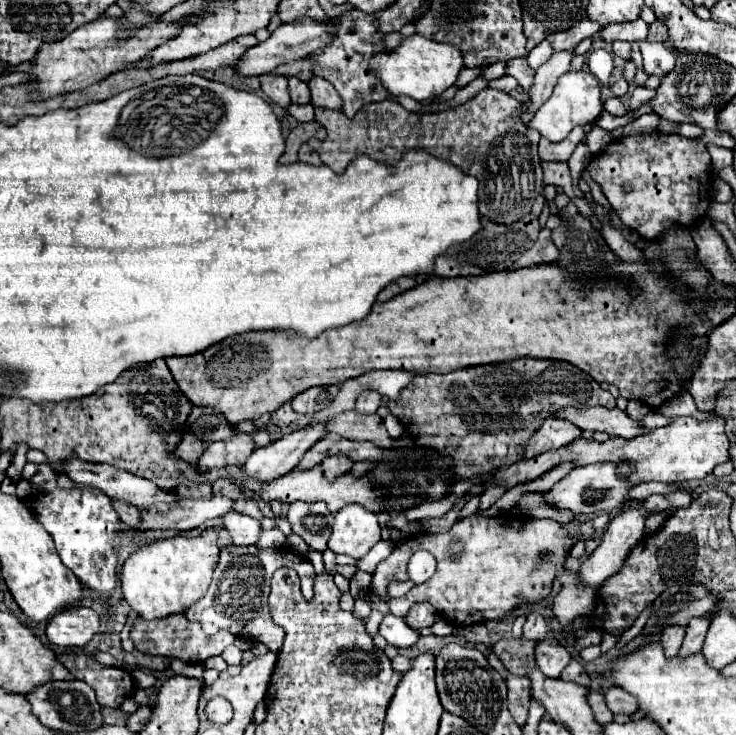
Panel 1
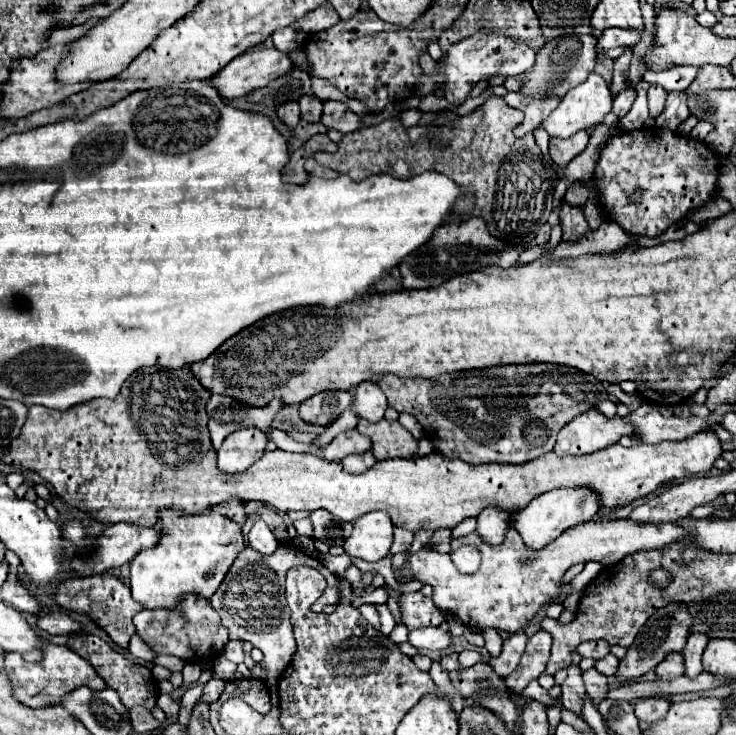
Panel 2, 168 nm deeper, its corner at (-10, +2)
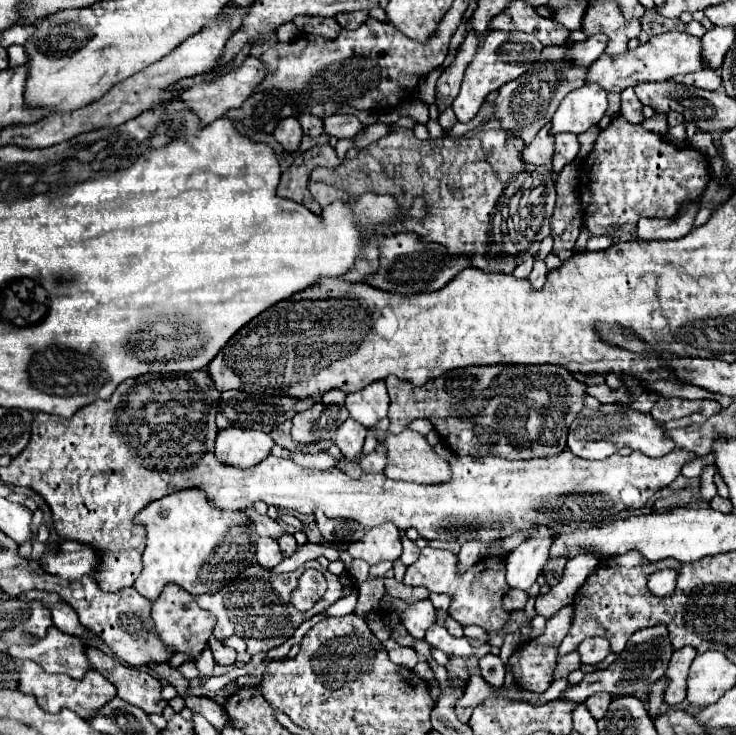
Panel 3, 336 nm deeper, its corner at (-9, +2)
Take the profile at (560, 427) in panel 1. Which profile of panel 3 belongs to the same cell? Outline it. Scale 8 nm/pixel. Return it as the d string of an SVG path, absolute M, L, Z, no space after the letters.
M601 405L599 409L581 409L575 421L571 423L569 429L569 439L567 439L567 449L575 453L577 457L583 459L605 459L613 453L617 453L621 447L631 447L639 449L641 453L649 457L663 457L667 451L675 447L675 443L667 437L663 437L663 427L645 413L639 411L623 411L617 405Z

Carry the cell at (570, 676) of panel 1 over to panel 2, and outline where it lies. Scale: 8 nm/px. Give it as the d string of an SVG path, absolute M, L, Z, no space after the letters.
M588 669L584 671L584 685L586 685L586 693L588 697L592 697L592 701L600 703L602 699L608 697L608 683L606 683L606 677L602 673L598 673L596 669Z

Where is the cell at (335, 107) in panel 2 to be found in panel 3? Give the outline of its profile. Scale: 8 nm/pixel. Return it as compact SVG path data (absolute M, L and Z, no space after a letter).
M331 115L323 119L323 123L325 123L325 133L337 139L355 137L363 129L361 121L355 115Z

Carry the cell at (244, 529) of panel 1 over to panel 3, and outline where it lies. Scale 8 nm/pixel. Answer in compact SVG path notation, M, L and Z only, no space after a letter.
M259 537L257 543L255 543L255 547L257 547L257 551L255 551L257 563L263 565L263 567L267 567L267 569L275 567L283 559L283 553L281 553L277 541L273 541L271 537Z

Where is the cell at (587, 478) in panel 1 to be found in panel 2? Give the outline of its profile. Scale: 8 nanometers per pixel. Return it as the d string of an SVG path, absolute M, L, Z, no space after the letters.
M556 489L556 491L548 491L540 497L536 497L526 509L512 513L512 527L520 533L524 545L528 545L528 549L540 549L548 543L552 543L560 533L564 533L566 529L578 525L578 523L586 523L590 521L598 511L598 497L594 491L590 489Z

